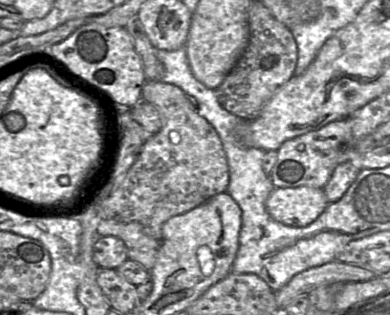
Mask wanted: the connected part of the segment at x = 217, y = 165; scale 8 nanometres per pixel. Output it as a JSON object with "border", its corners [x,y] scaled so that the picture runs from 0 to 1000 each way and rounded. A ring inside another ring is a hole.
{"border":[[[413,254],[374,257],[364,283],[364,317],[408,346],[418,400],[369,451],[354,502],[313,578],[254,644],[249,737],[256,752],[295,749],[310,759],[328,790],[328,822],[356,835],[385,863],[413,781],[418,711],[438,689],[477,676],[546,622],[582,610],[587,533],[554,410],[510,362],[503,327],[462,276]]]}

